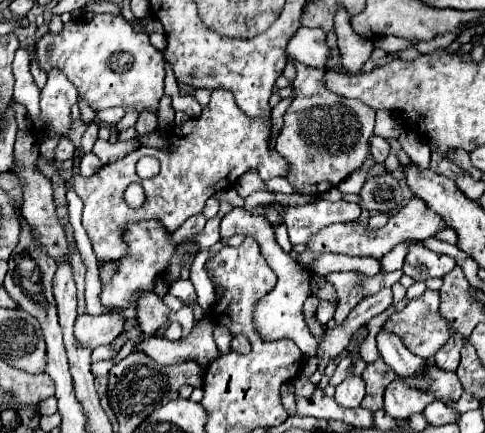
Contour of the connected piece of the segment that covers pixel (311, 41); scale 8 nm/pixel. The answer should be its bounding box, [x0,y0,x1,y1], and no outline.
[288,26,330,70]

